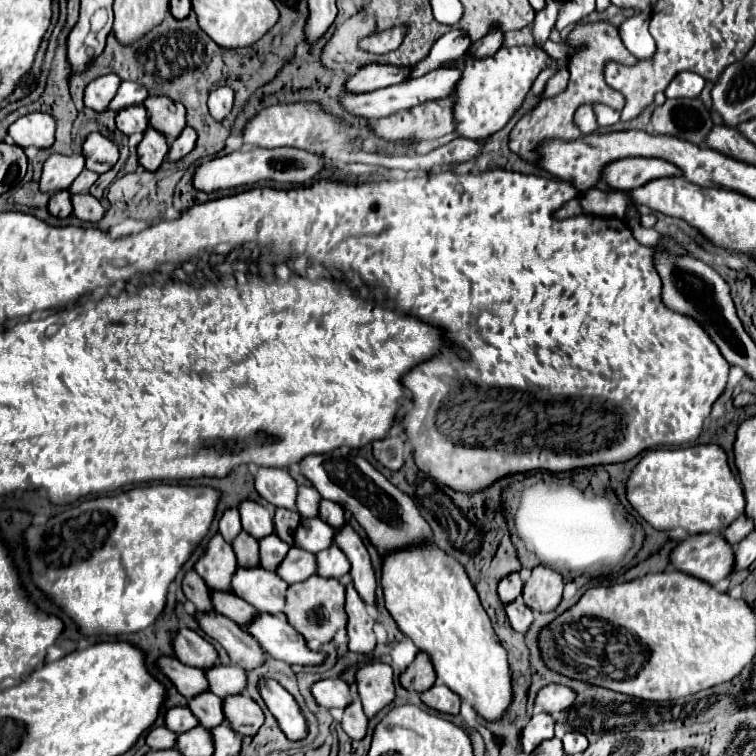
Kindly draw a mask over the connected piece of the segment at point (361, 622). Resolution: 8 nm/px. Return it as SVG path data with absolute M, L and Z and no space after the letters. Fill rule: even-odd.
M348 581L346 583L346 615L348 615L348 649L356 651L356 653L370 653L376 645L376 637L372 633L372 625L374 619L370 617L364 601L358 597L358 591L354 589L354 585Z

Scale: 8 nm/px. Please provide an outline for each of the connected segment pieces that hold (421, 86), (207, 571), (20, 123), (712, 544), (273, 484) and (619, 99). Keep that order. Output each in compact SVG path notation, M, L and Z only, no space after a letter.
M440 67L434 69L418 79L410 79L392 87L384 87L384 89L376 89L370 93L360 93L360 95L342 95L342 105L346 107L346 111L358 115L358 117L366 117L366 119L378 119L378 117L390 117L398 111L406 111L412 109L416 105L422 105L426 101L436 101L436 99L446 99L454 93L456 83L462 79L460 69L448 69L448 67Z
M220 533L208 541L204 555L194 565L196 573L206 581L206 585L220 591L232 591L232 575L236 567L236 555Z
M28 113L8 127L8 135L22 149L30 145L38 149L50 147L54 143L54 131L56 131L54 117L46 113Z
M720 533L690 535L670 551L670 567L712 585L730 577L734 551Z
M260 467L254 473L254 483L256 483L256 491L268 503L272 503L276 507L284 507L284 509L294 509L296 507L298 485L284 469Z
M598 21L598 23L592 23L592 25L578 25L570 33L566 43L568 45L586 45L584 51L570 57L570 83L568 83L568 89L564 93L556 95L556 97L542 99L534 109L530 109L524 117L520 117L516 127L510 131L510 149L528 163L538 157L534 149L542 139L550 139L550 137L558 137L558 139L564 139L564 141L578 139L578 127L574 125L572 115L582 103L600 101L600 103L610 105L616 111L622 111L622 107L624 107L622 93L612 89L604 81L604 65L608 61L630 65L635 64L638 59L630 51L626 51L622 41L618 39L618 31L614 29L614 25L604 23L604 21Z

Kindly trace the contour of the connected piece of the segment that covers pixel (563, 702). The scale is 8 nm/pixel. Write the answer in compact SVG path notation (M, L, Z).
M546 685L538 691L534 699L534 707L546 711L546 713L558 713L568 709L576 699L576 693L564 685Z

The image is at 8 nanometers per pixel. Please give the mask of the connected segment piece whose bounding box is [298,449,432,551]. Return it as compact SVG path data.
M336 449L330 453L304 457L298 465L302 469L302 475L318 489L324 499L338 503L354 515L376 549L392 551L410 543L426 541L432 535L426 521L422 521L422 515L418 513L414 501L398 487L394 487L364 457L342 455L342 451Z

